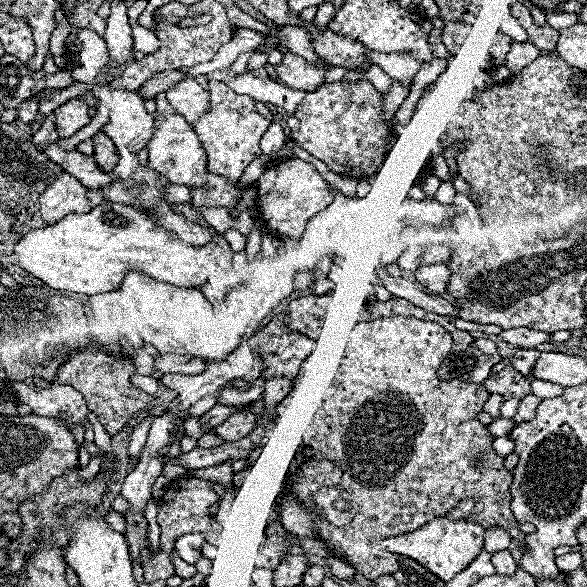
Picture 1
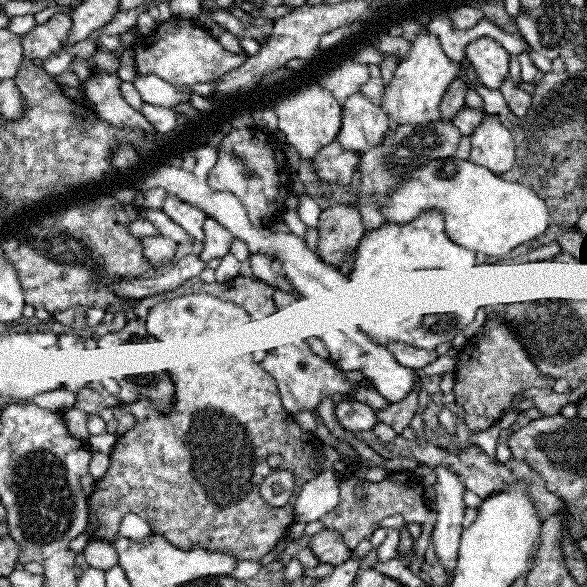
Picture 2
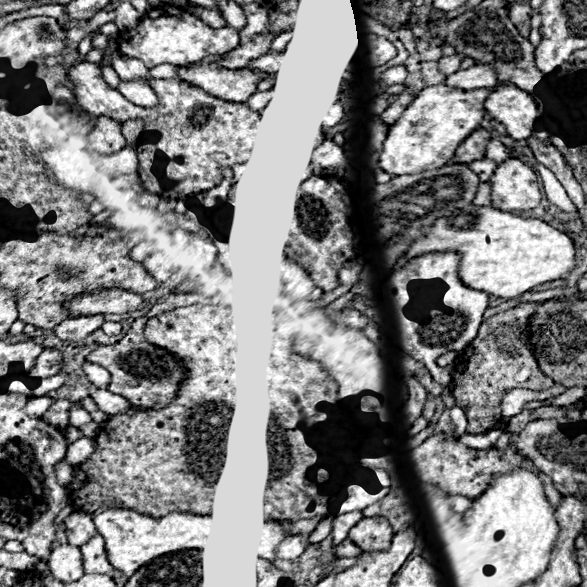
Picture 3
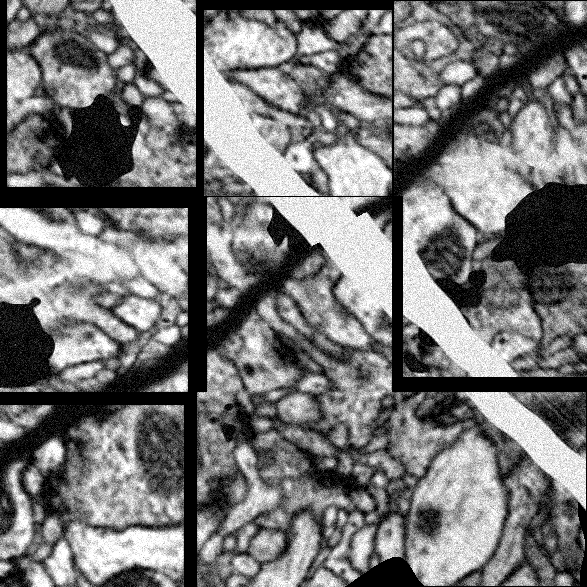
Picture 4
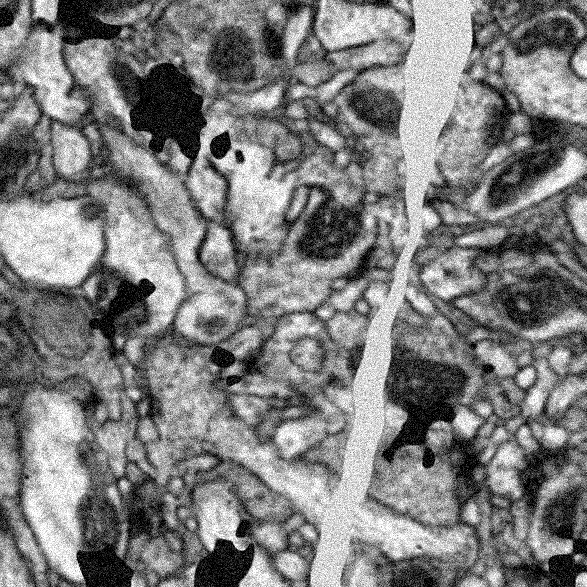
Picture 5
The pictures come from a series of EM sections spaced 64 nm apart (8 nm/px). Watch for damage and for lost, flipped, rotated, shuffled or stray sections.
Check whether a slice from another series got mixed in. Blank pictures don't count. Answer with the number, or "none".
none

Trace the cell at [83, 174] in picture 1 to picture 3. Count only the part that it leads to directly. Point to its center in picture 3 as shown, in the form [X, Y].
[483, 168]

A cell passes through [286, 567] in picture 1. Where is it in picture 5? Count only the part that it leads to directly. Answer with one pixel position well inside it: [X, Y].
[269, 534]

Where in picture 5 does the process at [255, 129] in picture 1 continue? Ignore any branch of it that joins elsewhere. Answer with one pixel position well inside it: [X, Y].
[261, 189]

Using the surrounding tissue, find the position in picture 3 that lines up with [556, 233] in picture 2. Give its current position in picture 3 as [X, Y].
[575, 271]

